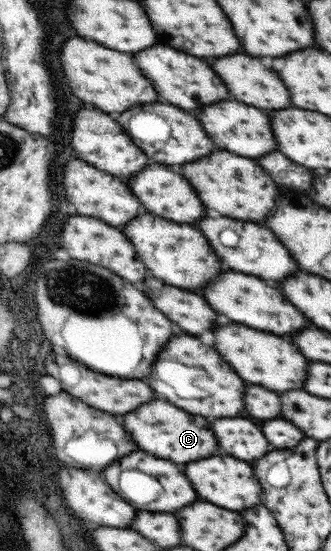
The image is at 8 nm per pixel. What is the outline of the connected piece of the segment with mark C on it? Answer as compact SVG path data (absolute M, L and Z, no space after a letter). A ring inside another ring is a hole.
M152 398L148 402L140 404L138 408L130 410L122 420L122 428L126 430L126 434L132 438L132 442L140 450L144 450L156 458L172 460L176 464L206 458L206 456L214 454L214 450L216 450L216 440L208 428L206 418L176 410L172 404L168 404L164 400Z

